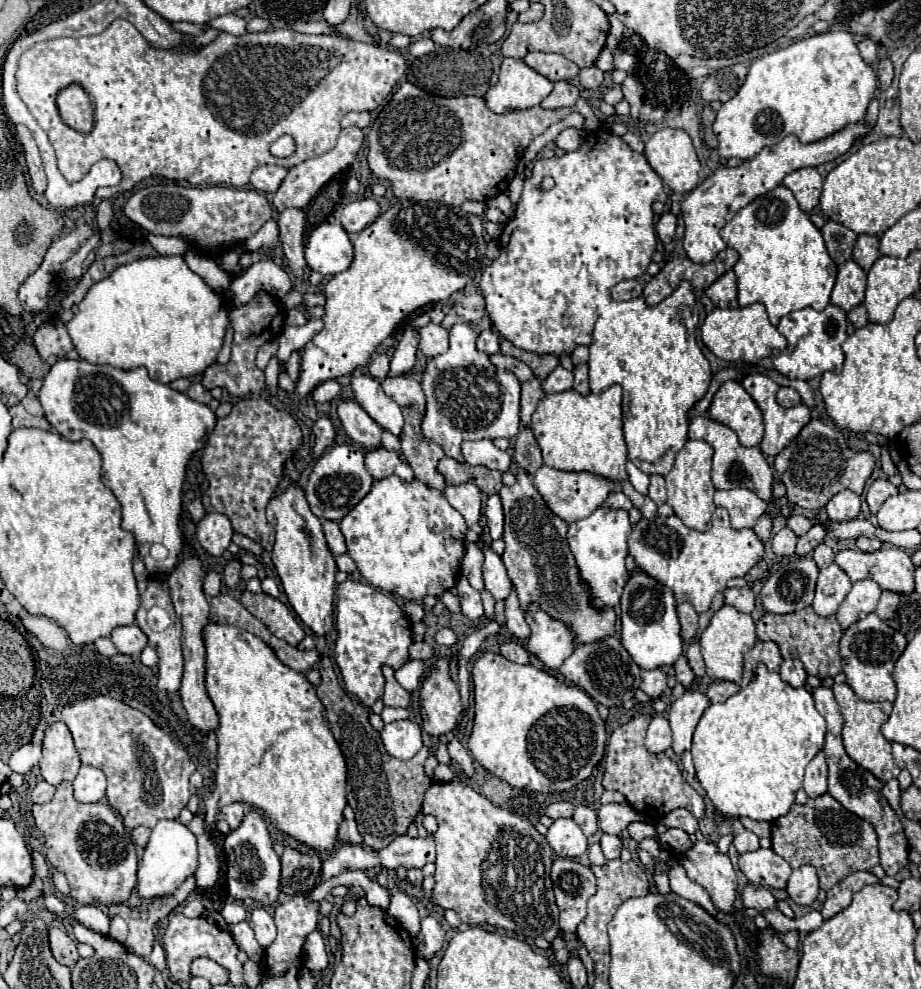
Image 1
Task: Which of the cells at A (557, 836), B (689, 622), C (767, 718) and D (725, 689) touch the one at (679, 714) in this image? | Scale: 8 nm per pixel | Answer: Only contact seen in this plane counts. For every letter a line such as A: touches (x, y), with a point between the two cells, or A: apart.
A: apart
B: apart
C: touches (696, 726)
D: touches (707, 698)

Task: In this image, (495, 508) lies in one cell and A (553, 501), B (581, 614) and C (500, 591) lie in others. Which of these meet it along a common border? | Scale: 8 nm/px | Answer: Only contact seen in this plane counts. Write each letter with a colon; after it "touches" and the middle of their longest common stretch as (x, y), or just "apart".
A: apart
B: touches (503, 514)
C: touches (487, 526)

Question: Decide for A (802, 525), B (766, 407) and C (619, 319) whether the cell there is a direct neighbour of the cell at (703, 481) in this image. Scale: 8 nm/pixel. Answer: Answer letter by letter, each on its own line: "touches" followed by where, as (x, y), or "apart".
A: apart
B: apart
C: touches (674, 459)

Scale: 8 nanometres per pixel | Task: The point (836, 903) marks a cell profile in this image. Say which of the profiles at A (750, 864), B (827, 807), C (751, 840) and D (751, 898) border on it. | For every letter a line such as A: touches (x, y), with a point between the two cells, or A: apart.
A: apart
B: touches (846, 877)
C: apart
D: apart

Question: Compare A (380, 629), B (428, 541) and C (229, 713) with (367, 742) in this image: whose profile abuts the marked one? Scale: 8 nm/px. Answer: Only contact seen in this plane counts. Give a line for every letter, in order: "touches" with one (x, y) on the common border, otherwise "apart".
A: touches (357, 699)
B: apart
C: touches (336, 742)

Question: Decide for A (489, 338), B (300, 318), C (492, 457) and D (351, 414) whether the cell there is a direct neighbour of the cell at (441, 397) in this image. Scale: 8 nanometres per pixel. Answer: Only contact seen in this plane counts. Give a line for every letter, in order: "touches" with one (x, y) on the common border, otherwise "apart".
A: touches (477, 348)
B: apart
C: touches (470, 439)
D: apart

